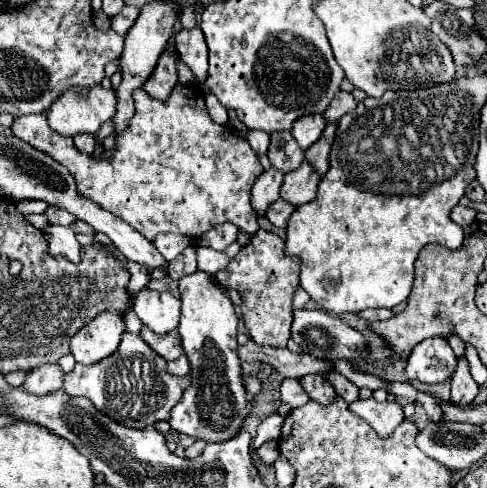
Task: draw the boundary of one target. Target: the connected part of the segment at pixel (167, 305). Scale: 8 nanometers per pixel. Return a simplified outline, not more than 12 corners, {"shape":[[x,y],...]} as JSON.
{"shape":[[165,291],[135,293],[133,311],[157,335],[179,325],[181,301]]}

